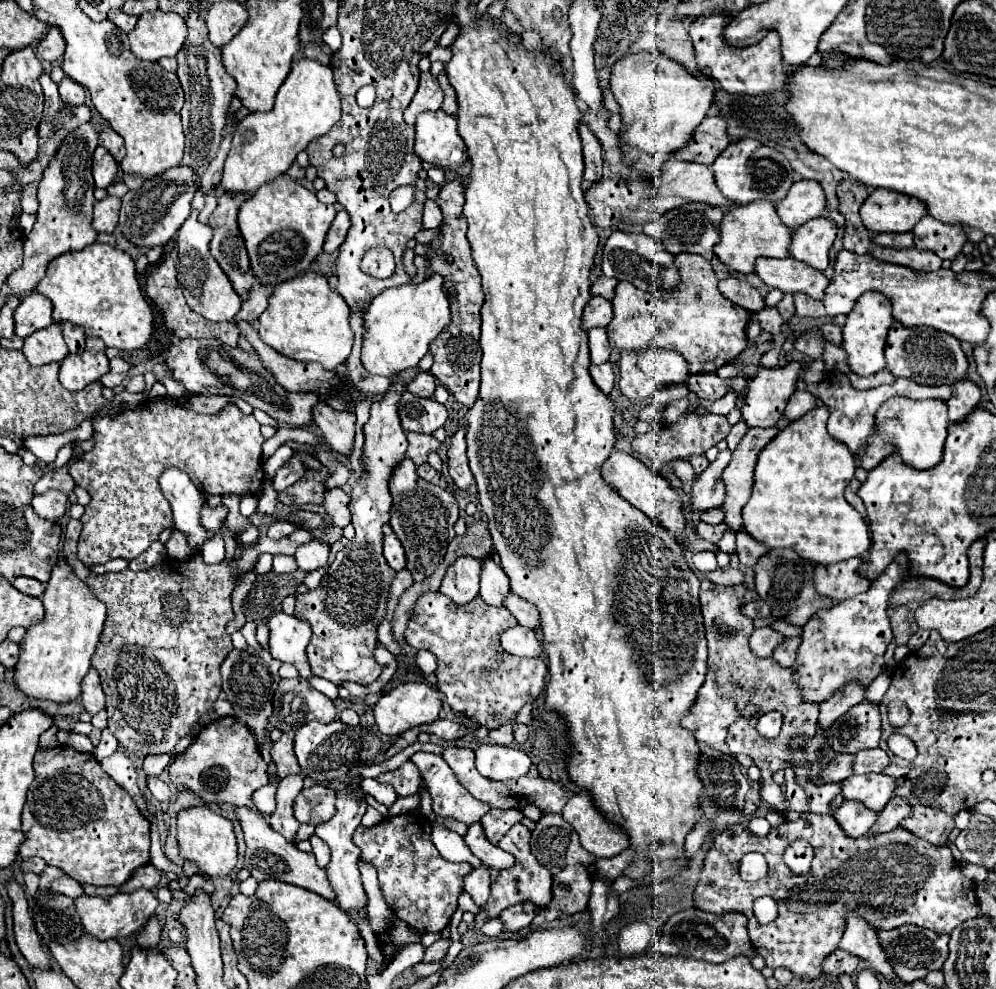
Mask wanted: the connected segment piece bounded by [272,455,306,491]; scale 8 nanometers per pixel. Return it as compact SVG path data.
M294 455L288 463L284 463L278 471L276 471L276 477L274 477L274 489L276 491L284 491L288 485L292 485L292 483L296 483L296 481L300 481L300 477L306 473L306 465L304 465L304 461L298 457L298 455Z

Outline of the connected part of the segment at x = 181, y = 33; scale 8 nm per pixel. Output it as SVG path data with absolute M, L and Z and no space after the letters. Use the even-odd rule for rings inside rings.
M152 11L144 13L136 27L128 33L132 53L144 61L176 57L186 41L186 21L176 13Z

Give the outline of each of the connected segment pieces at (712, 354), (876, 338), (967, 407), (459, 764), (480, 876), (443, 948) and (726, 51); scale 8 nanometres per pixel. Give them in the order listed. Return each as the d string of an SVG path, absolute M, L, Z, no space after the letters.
M680 253L676 263L680 263L678 271L682 281L680 289L672 289L672 293L650 293L636 289L628 281L618 283L616 297L612 299L614 319L606 327L608 337L620 351L640 351L650 347L672 349L684 355L690 373L716 371L746 349L746 325L750 313L718 291L718 277L706 257Z
M864 293L860 301L856 303L856 309L848 313L848 321L842 329L842 347L848 353L850 369L858 375L872 375L882 369L886 369L884 359L884 345L888 329L892 327L892 305L888 305L888 299L882 293Z
M972 379L956 381L956 385L952 385L952 397L946 403L948 403L948 419L954 423L962 421L972 409L978 407L980 387Z
M443 747L442 757L446 759L446 763L452 767L452 771L456 773L456 777L460 779L460 783L480 801L498 807L498 809L524 809L528 803L534 803L542 809L542 813L560 813L568 801L568 793L564 791L564 787L558 781L552 781L550 777L520 777L520 779L512 779L512 781L490 781L486 777L482 777L476 767L474 767L474 751L472 749L460 749L460 747Z
M480 865L478 869L474 869L472 873L468 873L464 877L464 889L470 893L470 897L474 899L474 903L478 907L484 905L484 901L488 901L490 897L490 873L488 873L488 867Z
M438 939L434 945L430 945L428 949L426 949L426 953L424 953L424 963L436 963L436 961L440 961L444 955L446 955L446 951L448 951L448 947L450 947L450 941L444 941L444 939Z
M710 13L708 17L696 17L696 21L690 23L690 37L694 43L696 63L698 69L710 77L714 77L720 87L728 93L742 93L742 95L762 95L762 93L774 93L784 89L786 81L786 69L784 59L780 53L780 39L776 31L768 31L756 45L734 49L720 37L724 33L724 25L732 17L724 17L724 13Z

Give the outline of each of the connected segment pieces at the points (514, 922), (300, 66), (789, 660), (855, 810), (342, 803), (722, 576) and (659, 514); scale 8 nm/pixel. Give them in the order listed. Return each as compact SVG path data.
M526 901L526 903L516 903L508 909L504 909L500 913L500 919L504 921L506 931L520 931L532 923L536 913L538 913L538 907L532 905L530 901Z
M306 57L294 61L286 81L276 93L272 111L250 113L236 125L220 187L226 193L256 193L262 185L286 173L296 161L296 155L304 151L314 137L324 135L338 119L340 99L332 79L332 69Z
M788 637L788 641L784 641L782 645L778 645L778 649L774 651L774 659L782 665L782 667L790 667L792 663L796 663L796 651L800 647L800 637Z
M844 801L834 813L836 821L850 837L860 837L868 833L868 829L876 823L878 815L880 813L872 813L872 809L864 809L860 801Z
M352 779L348 783L346 789L338 791L338 799L336 799L336 815L326 821L324 825L316 827L316 835L320 839L324 839L330 849L332 849L332 859L326 867L326 873L328 873L328 879L338 895L338 905L344 913L350 915L350 911L354 909L366 909L368 905L368 897L366 897L366 891L362 887L362 881L360 881L360 869L358 869L358 861L360 861L360 849L352 843L352 833L356 831L356 827L360 825L362 821L362 815L366 813L366 801L358 799L354 795L354 789L360 787L360 779Z
M724 567L724 569L716 569L708 575L708 579L712 583L718 583L720 587L736 587L744 581L744 573L740 569L732 569L732 567Z
M612 451L612 455L606 459L606 463L602 465L602 477L626 499L630 501L634 507L638 507L640 511L644 511L654 523L664 525L666 529L670 529L674 535L682 535L682 531L686 529L686 517L682 511L682 501L678 491L670 485L668 479L662 479L658 475L654 475L640 459L636 459L630 453L624 451Z

